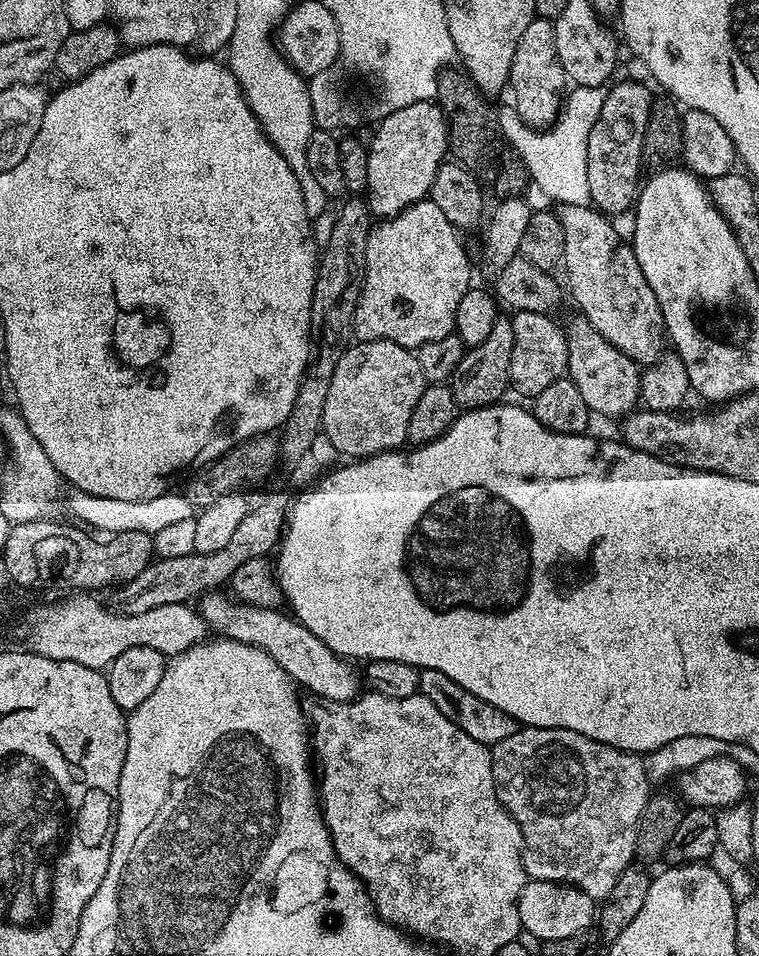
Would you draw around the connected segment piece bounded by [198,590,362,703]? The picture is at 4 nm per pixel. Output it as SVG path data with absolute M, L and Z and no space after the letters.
M220 590L205 593L199 599L198 610L215 633L225 639L263 649L278 662L280 668L286 670L293 683L309 688L319 699L327 703L344 703L356 699L361 693L361 677L359 680L357 674L347 665L349 663L337 656L316 634L312 634L306 626L302 626L300 620L289 613L236 601Z

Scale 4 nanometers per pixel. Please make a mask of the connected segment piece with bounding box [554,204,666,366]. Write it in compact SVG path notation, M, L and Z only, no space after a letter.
M558 204L554 211L563 230L562 272L566 274L568 284L567 288L565 282L566 290L567 293L569 290L583 319L588 320L608 342L616 349L622 350L637 364L647 366L656 363L666 348L664 319L658 306L657 296L646 282L631 245L625 239L622 240L611 225L613 223L603 213L589 205Z

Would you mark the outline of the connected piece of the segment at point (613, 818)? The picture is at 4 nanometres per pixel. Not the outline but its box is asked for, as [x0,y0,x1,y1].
[491,727,650,902]

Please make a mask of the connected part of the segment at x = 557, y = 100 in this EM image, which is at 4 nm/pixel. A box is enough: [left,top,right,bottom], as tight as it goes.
[508,18,566,129]

